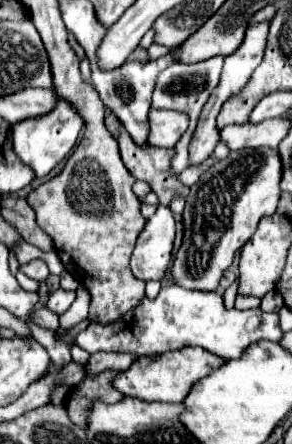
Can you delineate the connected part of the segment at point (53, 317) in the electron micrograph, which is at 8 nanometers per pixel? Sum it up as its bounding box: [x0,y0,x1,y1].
[31,307,59,329]

